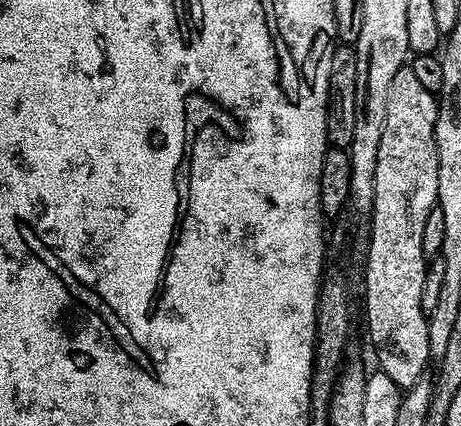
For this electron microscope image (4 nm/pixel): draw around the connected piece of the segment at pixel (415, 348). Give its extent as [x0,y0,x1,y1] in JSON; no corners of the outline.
[362,66,438,390]

